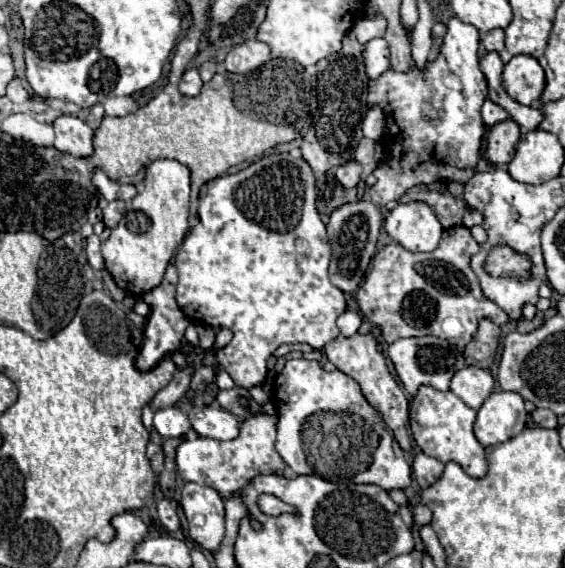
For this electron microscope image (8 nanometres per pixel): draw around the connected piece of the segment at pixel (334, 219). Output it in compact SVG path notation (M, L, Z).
M356 201L344 203L330 213L330 223L326 225L330 245L332 245L332 261L330 261L330 281L344 293L354 293L362 283L370 259L376 253L376 243L382 227L380 207L372 201Z

